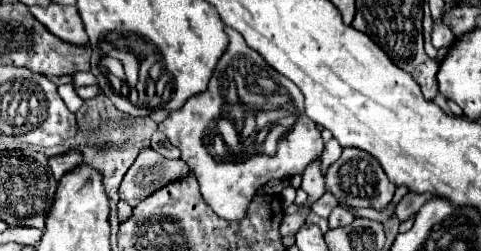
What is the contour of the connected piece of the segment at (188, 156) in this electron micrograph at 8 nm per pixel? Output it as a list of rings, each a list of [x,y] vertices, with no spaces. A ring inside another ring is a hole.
[[[225,28],[225,32],[229,36],[229,50],[219,60],[209,88],[189,98],[183,110],[171,112],[169,118],[159,124],[159,130],[181,150],[181,160],[199,180],[201,196],[213,212],[225,220],[241,220],[259,186],[265,186],[269,180],[303,174],[311,162],[321,158],[325,144],[317,124],[311,122],[303,110],[303,96],[297,86],[267,66],[267,62],[245,44],[239,32],[231,28]],[[279,108],[295,112],[297,120],[285,138],[279,140],[277,154],[267,156],[253,150],[255,144],[245,132],[245,120],[249,112],[257,114]]]

